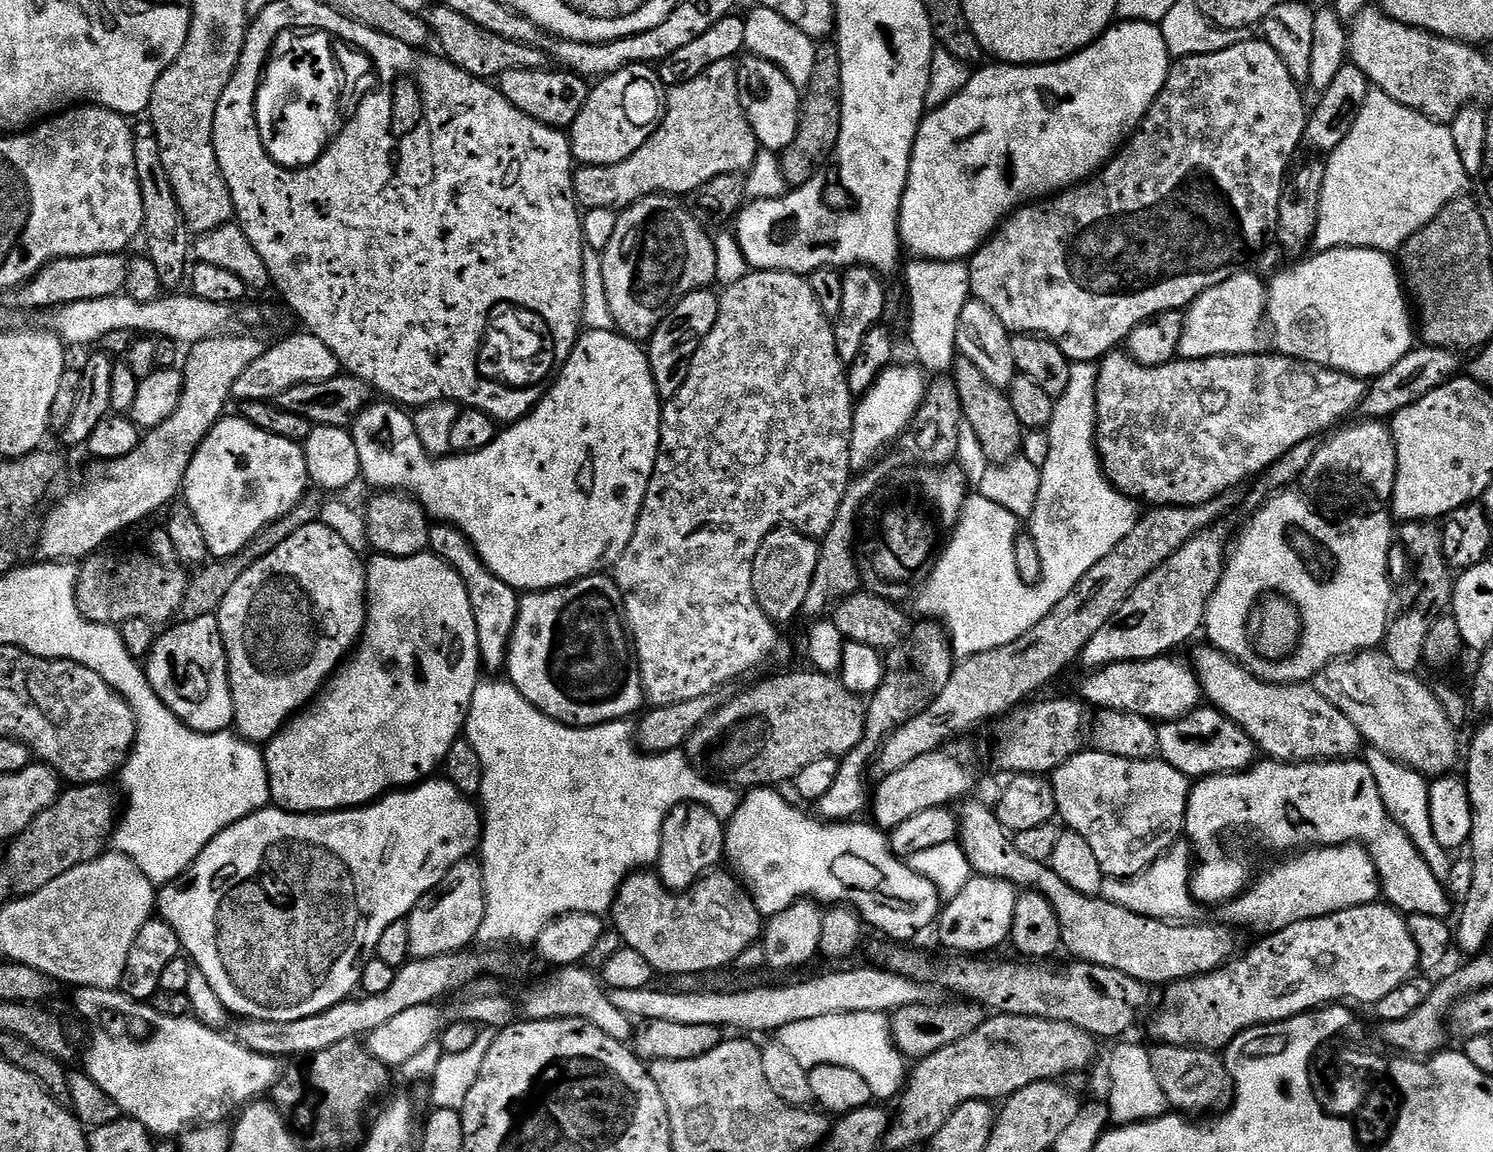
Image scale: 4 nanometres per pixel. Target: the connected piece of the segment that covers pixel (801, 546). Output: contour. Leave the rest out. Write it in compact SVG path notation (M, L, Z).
M795 526L776 528L766 534L762 546L758 546L758 554L752 567L754 594L762 610L777 625L790 623L799 614L800 607L810 600L819 561L819 543L809 533L800 532Z

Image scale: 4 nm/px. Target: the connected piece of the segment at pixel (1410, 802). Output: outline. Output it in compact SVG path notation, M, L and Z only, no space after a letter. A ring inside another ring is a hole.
M1377 755L1374 760L1374 771L1378 790L1382 794L1382 802L1389 816L1400 829L1407 834L1420 851L1420 857L1430 866L1435 876L1447 878L1454 860L1434 838L1433 827L1430 824L1430 804L1428 802L1429 781L1412 768L1391 760L1388 756Z

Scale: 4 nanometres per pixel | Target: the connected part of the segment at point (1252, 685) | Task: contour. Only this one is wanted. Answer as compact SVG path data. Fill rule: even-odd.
M1201 642L1190 657L1203 699L1230 718L1250 737L1265 757L1285 762L1346 760L1357 755L1362 741L1354 722L1338 710L1311 683L1271 684L1250 674L1222 650Z

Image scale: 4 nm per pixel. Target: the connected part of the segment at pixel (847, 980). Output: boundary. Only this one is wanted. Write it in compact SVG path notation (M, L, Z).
M880 966L880 968L856 968L853 972L826 972L822 976L814 976L810 980L802 980L798 984L786 984L782 988L750 988L746 992L736 992L737 990L697 990L694 992L682 992L673 990L673 992L659 992L656 986L649 986L647 988L639 988L638 990L618 990L617 988L611 989L608 992L610 1002L614 1002L614 1006L618 1010L622 1010L622 1014L635 1018L637 1021L643 1022L646 1020L661 1020L662 1022L678 1022L682 1026L710 1026L711 1028L727 1029L737 1028L737 1033L752 1034L748 1032L772 1032L772 1034L779 1033L781 1028L785 1028L788 1024L794 1022L806 1022L806 1018L822 1018L826 1014L858 1014L859 1012L882 1012L891 1014L897 1008L905 1008L911 1004L926 1004L933 999L933 989L926 984L920 984L916 980L911 980L905 976L900 976L896 972L889 972L887 967Z

